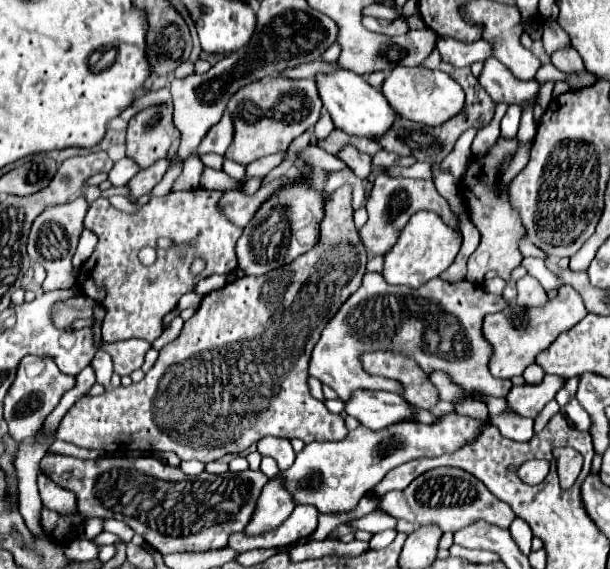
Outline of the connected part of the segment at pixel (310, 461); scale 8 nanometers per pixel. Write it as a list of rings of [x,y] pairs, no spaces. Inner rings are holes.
[[[445,413],[431,425],[419,421],[401,421],[401,425],[389,425],[389,429],[379,431],[359,425],[357,429],[349,431],[343,441],[307,443],[297,455],[295,463],[279,473],[295,503],[313,505],[321,513],[349,511],[385,477],[389,469],[419,457],[441,457],[455,453],[455,449],[461,449],[461,445],[475,441],[477,433],[481,433],[481,429],[489,423],[489,417],[483,421],[459,413]]]

